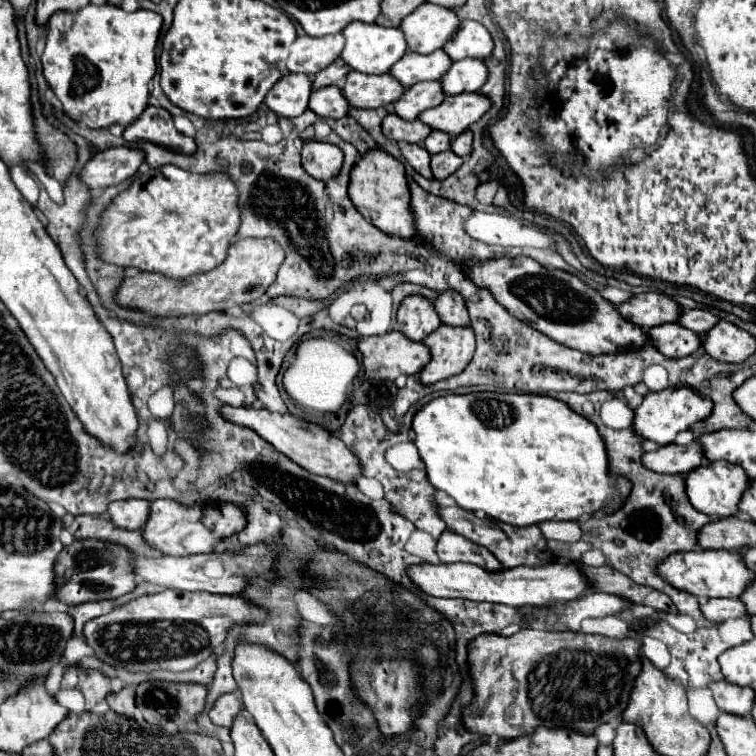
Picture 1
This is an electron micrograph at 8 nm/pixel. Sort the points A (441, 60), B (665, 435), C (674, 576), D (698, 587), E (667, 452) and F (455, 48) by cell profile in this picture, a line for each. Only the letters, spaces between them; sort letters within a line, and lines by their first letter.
A
B
C D
E
F

